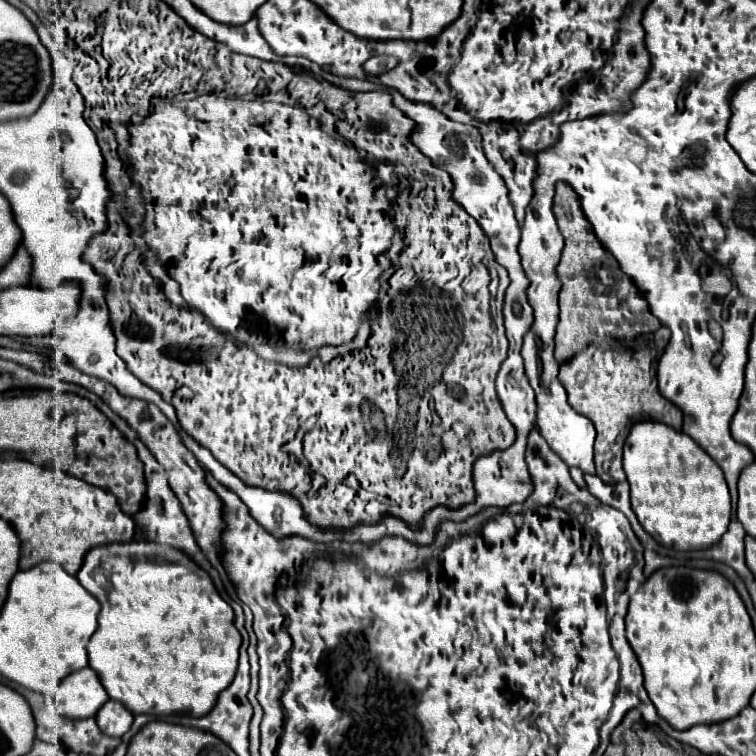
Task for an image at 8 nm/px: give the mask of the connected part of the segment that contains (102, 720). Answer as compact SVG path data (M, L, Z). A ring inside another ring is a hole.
M108 701L98 713L96 723L108 737L122 737L134 721L134 715L118 701Z

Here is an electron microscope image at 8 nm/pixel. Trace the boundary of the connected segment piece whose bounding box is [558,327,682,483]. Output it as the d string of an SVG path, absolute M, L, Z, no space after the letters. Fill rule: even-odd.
M660 327L656 333L644 335L624 351L610 351L592 343L574 359L560 365L558 377L568 393L568 403L596 427L594 463L596 475L604 483L626 481L622 469L622 447L634 423L660 421L676 431L682 429L682 411L658 393L656 381L656 365L664 353L668 337L668 329Z

